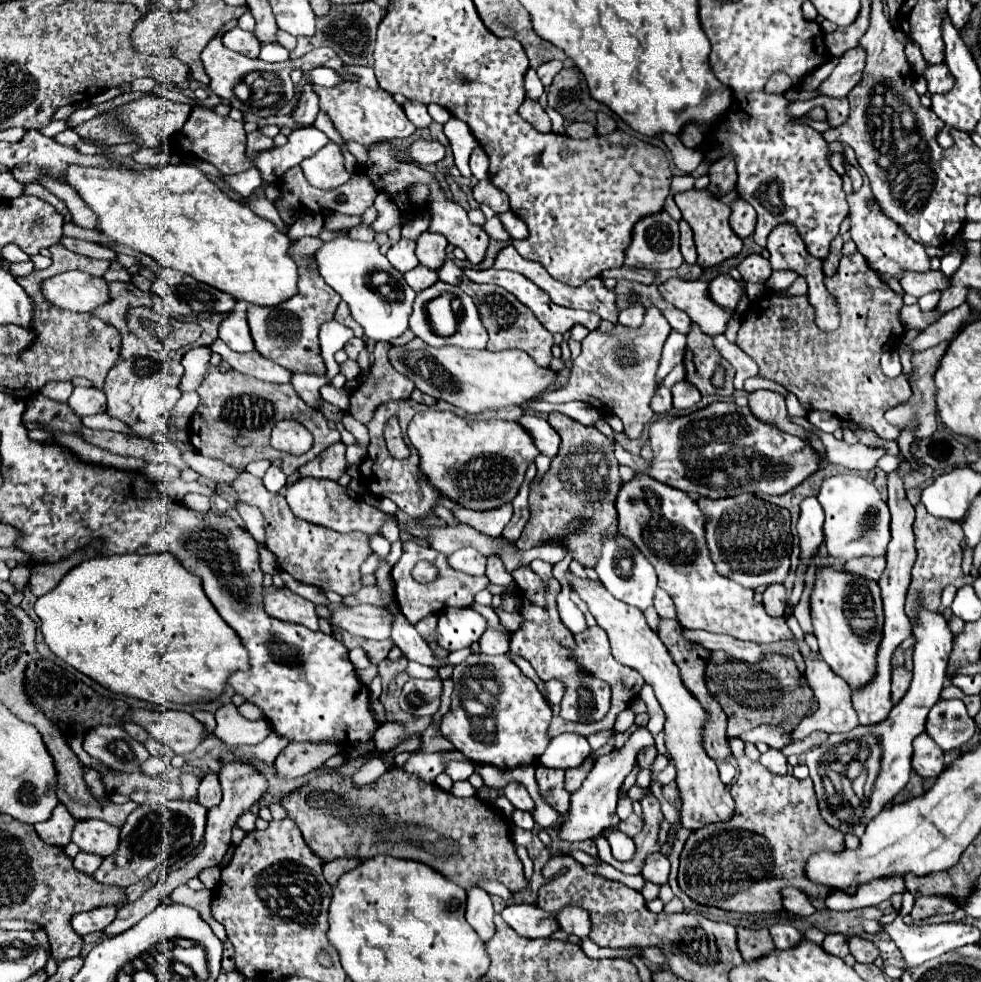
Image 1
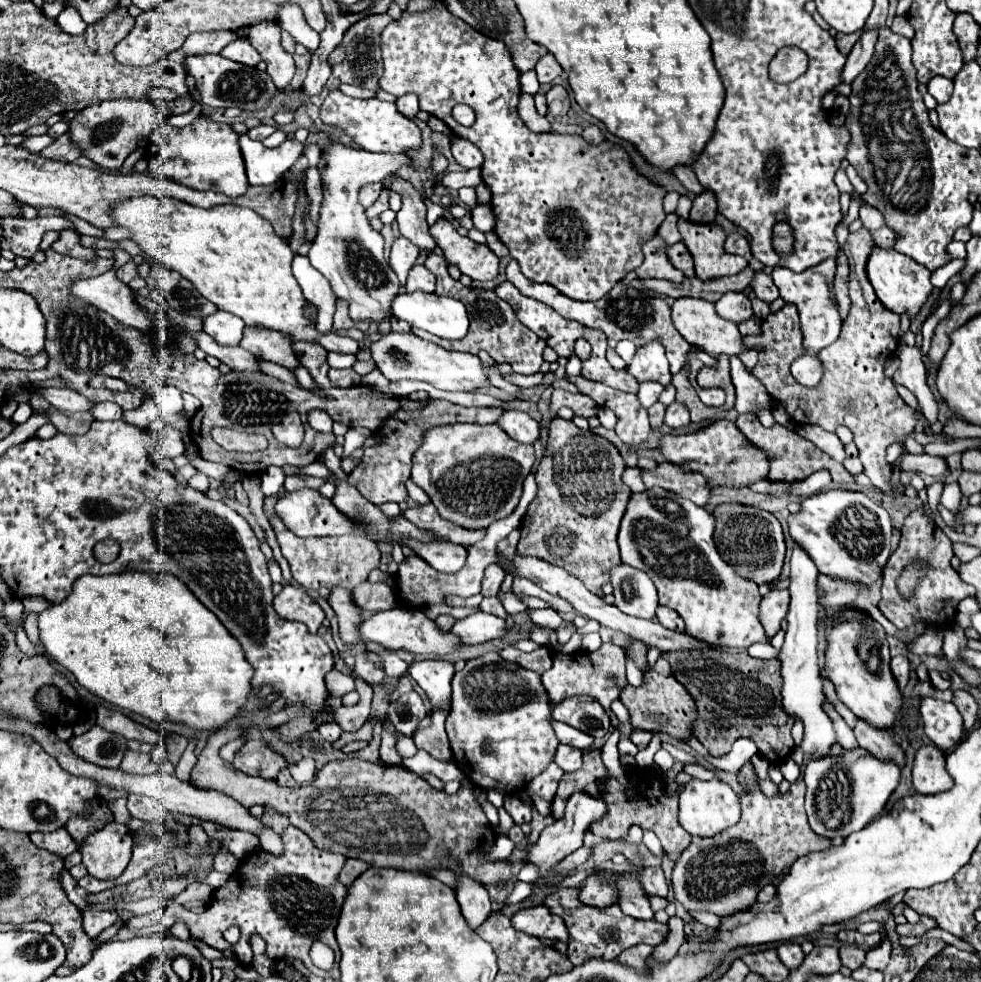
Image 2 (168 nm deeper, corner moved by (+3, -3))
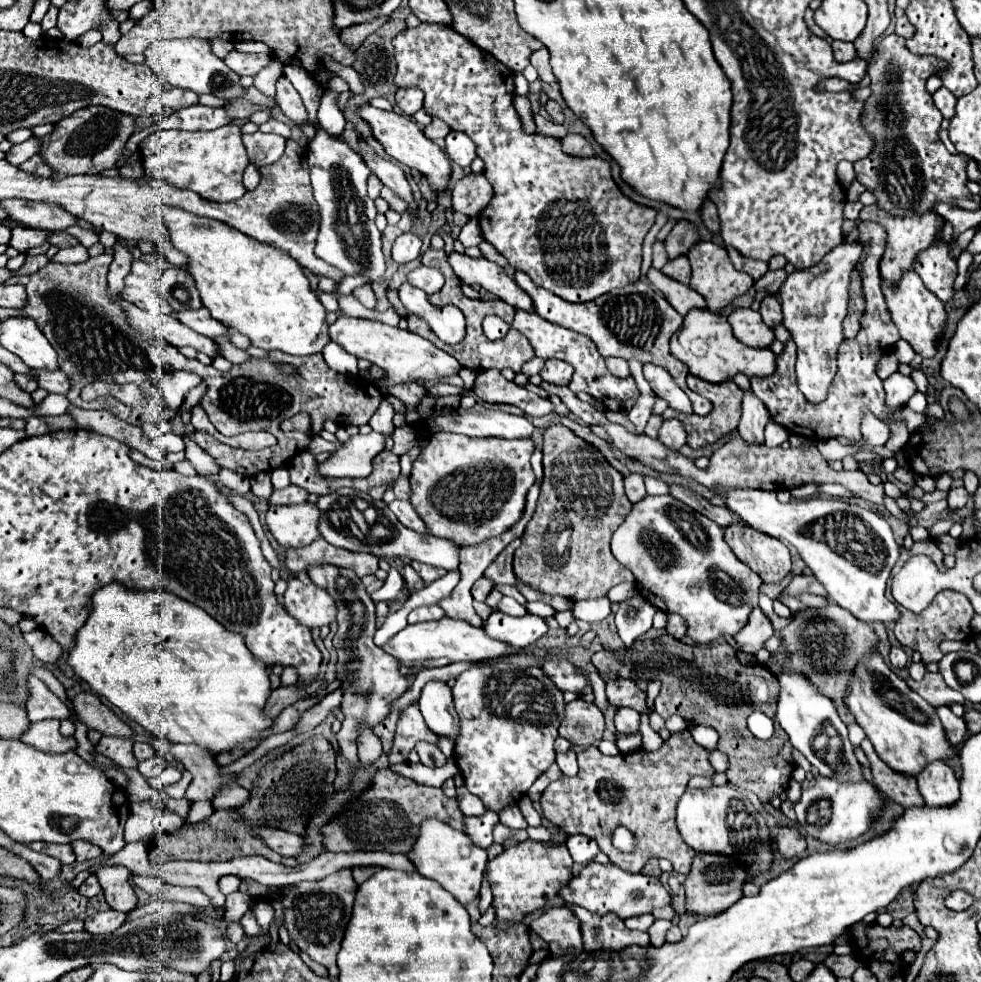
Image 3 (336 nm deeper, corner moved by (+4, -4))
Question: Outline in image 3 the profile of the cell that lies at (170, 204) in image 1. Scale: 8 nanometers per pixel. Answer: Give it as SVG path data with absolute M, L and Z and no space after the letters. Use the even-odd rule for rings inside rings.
M163 206L159 210L159 218L167 224L171 244L189 258L185 270L195 280L195 286L201 294L201 302L205 308L209 308L213 318L249 336L253 346L259 346L267 352L281 350L287 354L309 356L309 354L319 354L331 342L325 322L325 308L311 292L309 280L301 272L301 266L287 252L257 242L255 238L241 234L237 228L227 226L225 222L193 216L191 212L185 212L181 208Z

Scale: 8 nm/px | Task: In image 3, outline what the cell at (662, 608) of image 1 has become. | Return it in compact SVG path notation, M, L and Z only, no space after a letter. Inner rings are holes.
M667 614L667 628L665 628L673 638L681 640L685 636L685 620L679 616L679 614Z

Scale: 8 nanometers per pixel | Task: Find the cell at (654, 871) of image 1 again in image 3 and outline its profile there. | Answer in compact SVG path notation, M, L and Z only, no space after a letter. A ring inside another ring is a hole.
M589 862L577 876L571 878L567 886L559 890L559 896L563 896L565 902L577 904L593 914L617 914L619 918L631 918L637 914L647 914L655 908L663 908L669 904L671 896L667 888L661 884L657 876L645 876L645 874L633 874L625 872L615 864L599 864L599 862Z

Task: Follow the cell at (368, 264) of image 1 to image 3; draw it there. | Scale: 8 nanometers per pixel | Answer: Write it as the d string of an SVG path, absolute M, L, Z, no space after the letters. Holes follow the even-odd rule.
M317 128L315 138L309 142L307 158L311 168L311 186L313 186L315 202L319 206L319 234L315 244L315 256L339 268L345 276L365 276L371 280L371 284L379 282L385 274L385 258L381 252L381 232L375 226L375 214L377 214L375 204L367 196L367 178L371 174L369 166L343 140L329 136L323 128Z

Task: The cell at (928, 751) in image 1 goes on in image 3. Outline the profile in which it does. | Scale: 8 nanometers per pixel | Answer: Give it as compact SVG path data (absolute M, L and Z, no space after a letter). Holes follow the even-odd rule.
M943 760L929 762L917 774L917 786L929 806L949 806L959 798L959 780Z

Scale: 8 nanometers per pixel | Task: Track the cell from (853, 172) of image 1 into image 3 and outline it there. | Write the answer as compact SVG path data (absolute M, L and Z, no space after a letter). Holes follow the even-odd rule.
M865 206L859 214L861 220L871 220L871 222L879 222L885 232L887 232L887 248L885 254L881 258L879 270L881 270L881 278L885 280L893 280L897 282L897 278L901 276L901 270L911 268L913 258L917 256L917 252L925 246L929 246L929 242L933 242L933 234L937 234L937 226L941 226L941 216L937 214L923 214L923 216L913 216L913 218L897 218L887 214L885 210L877 208L877 206Z

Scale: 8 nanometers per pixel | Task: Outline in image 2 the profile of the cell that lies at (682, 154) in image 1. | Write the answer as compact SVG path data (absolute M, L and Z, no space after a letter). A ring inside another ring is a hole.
M680 165L680 167L674 169L674 173L676 173L678 181L680 181L688 191L692 191L694 195L700 195L700 193L704 191L704 187L698 183L698 179L696 179L692 167L684 167L684 165Z

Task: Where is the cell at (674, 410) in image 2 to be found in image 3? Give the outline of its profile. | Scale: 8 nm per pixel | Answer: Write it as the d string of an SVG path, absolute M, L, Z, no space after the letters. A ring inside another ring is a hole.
M671 418L671 420L663 422L663 426L659 430L659 440L665 446L669 446L671 450L679 450L687 442L687 432L679 420Z

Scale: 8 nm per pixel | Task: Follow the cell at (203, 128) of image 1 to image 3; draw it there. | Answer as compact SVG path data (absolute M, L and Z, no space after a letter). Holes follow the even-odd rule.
M227 124L211 132L159 130L139 144L139 152L147 176L169 182L177 188L193 190L201 194L201 198L213 202L233 202L247 192L243 186L243 172L249 158L241 140L241 130L235 124Z

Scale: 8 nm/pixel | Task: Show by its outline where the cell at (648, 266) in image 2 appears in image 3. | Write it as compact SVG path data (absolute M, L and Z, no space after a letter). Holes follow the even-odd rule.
M651 266L649 272L647 272L647 278L649 278L649 282L651 282L655 288L659 288L659 290L663 292L663 296L667 298L667 302L669 302L679 314L685 316L685 314L689 312L689 308L707 308L707 304L705 304L705 300L701 298L701 294L697 294L693 288L689 288L689 286L673 280L673 278L669 278L669 276L663 274L661 270L657 270L657 268Z

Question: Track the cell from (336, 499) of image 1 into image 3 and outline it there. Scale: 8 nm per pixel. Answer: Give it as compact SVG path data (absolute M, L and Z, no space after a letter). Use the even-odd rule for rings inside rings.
M311 502L273 506L267 510L267 526L283 548L301 548L317 540L321 536L319 518L321 512Z

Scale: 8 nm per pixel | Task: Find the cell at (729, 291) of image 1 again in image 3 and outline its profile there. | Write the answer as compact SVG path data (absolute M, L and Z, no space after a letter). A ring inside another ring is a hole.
M733 308L727 316L727 322L733 328L733 334L747 346L769 348L773 342L771 328L761 320L761 314L751 308Z

